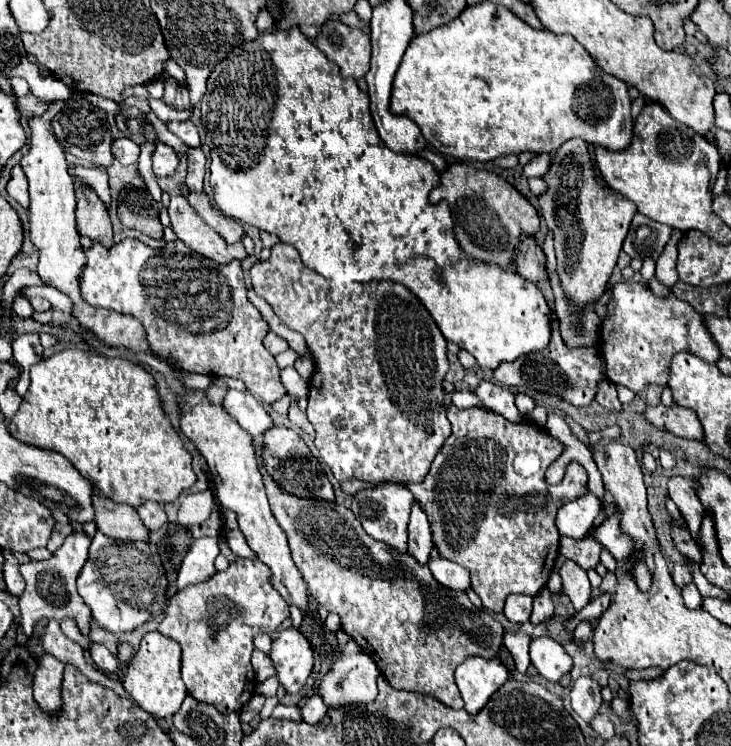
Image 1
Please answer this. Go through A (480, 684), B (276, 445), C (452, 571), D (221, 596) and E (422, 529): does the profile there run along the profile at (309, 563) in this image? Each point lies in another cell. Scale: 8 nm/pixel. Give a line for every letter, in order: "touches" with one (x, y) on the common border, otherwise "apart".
A: touches (459, 665)
B: touches (275, 481)
C: touches (441, 583)
D: apart
E: touches (416, 558)

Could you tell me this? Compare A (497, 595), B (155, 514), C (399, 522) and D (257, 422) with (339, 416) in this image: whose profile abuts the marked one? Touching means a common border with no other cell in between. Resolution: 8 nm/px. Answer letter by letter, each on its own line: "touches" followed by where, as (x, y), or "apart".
A: touches (437, 451)
B: apart
C: touches (388, 482)
D: apart

